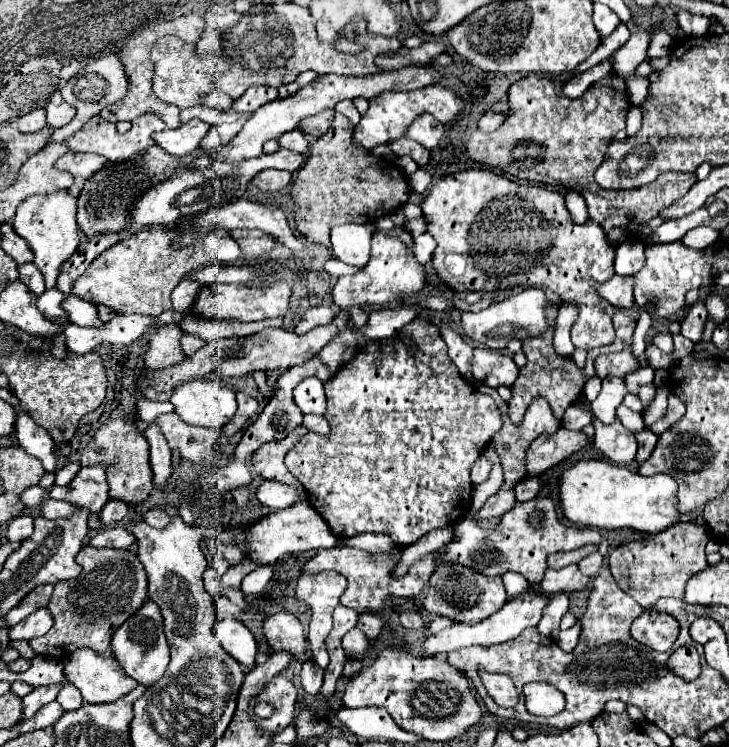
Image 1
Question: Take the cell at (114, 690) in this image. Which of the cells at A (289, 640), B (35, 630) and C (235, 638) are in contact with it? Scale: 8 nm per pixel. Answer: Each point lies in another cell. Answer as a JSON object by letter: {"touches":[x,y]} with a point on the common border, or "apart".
{"A":"apart","B":"apart","C":"apart"}

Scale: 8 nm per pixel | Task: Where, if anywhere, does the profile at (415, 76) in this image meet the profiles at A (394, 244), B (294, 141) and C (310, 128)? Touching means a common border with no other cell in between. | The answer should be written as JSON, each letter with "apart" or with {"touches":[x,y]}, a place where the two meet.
{"A":"apart","B":{"touches":[286,132]},"C":{"touches":[313,115]}}

